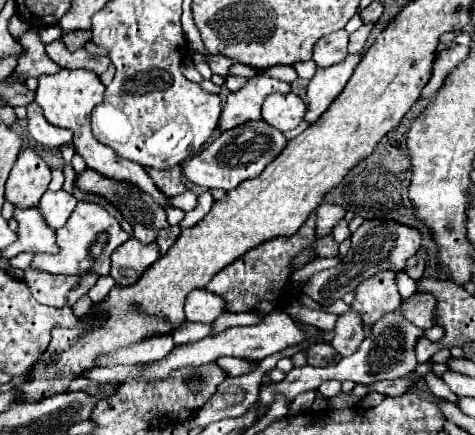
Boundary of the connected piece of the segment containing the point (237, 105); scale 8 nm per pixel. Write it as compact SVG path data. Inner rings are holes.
M253 76L239 92L231 92L227 96L225 108L221 112L217 128L221 132L231 130L239 124L259 120L261 118L261 104L265 96L273 92L289 92L291 86L283 80L271 76Z

